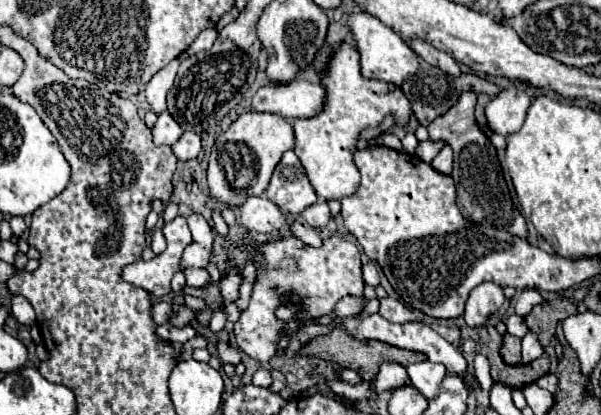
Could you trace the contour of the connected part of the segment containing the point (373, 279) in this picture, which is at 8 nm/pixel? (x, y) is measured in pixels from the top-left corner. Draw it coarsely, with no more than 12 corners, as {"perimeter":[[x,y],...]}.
{"perimeter":[[372,262],[362,264],[364,282],[380,284],[378,270]]}

